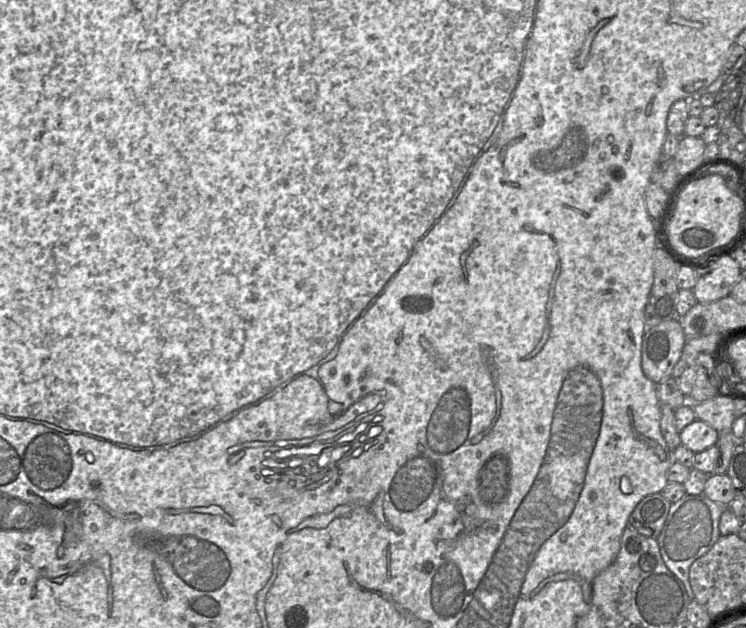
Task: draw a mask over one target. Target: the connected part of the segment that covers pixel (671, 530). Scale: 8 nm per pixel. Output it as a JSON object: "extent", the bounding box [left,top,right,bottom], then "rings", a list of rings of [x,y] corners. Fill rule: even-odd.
{"extent":[656,493,728,601],"rings":[[[686,493],[670,505],[663,528],[656,538],[664,564],[682,582],[690,601],[694,599],[689,580],[690,566],[707,553],[719,539],[719,521],[726,509],[728,505],[714,502],[703,493],[698,495]]]}

